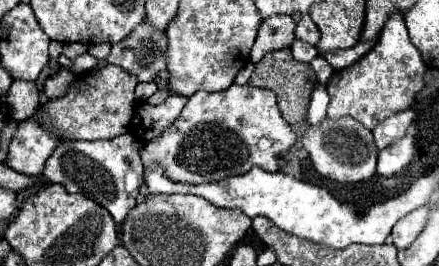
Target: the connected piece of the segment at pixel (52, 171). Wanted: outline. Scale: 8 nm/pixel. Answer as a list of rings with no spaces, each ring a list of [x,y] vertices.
[[[122,134],[114,140],[98,142],[64,140],[46,160],[46,168],[42,174],[48,182],[58,182],[68,192],[84,194],[102,204],[112,214],[116,224],[122,224],[128,212],[136,206],[136,196],[140,194],[140,186],[144,182],[144,166],[138,150],[140,140],[134,138],[134,134]]]

